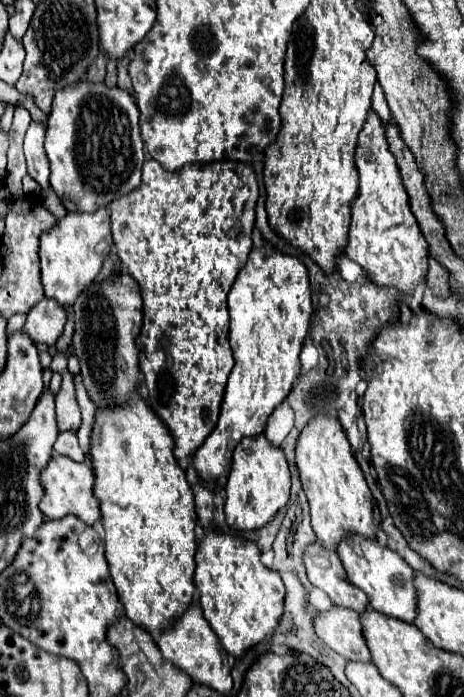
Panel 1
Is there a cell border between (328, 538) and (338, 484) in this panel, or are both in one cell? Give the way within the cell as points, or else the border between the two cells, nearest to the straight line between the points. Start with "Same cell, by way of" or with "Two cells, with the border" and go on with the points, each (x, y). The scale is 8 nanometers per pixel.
Same cell, by way of (337, 511), (347, 503)

